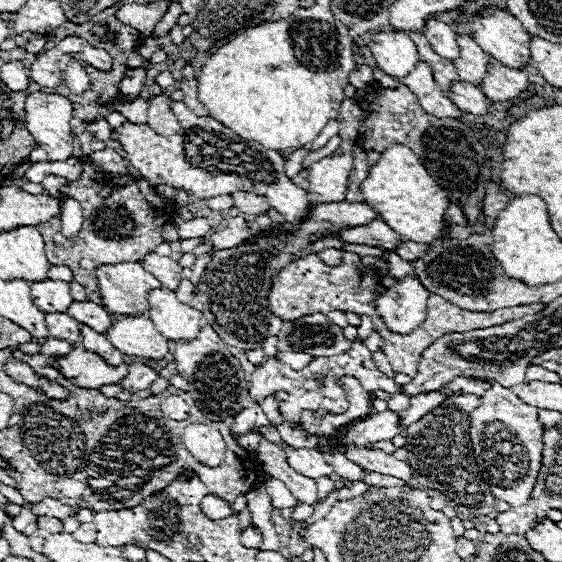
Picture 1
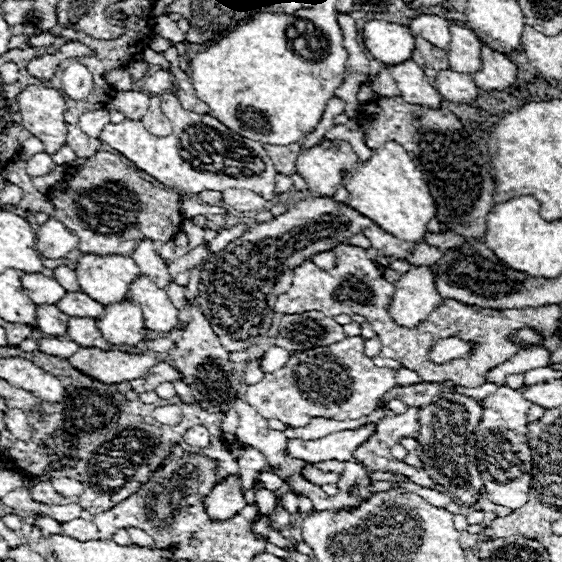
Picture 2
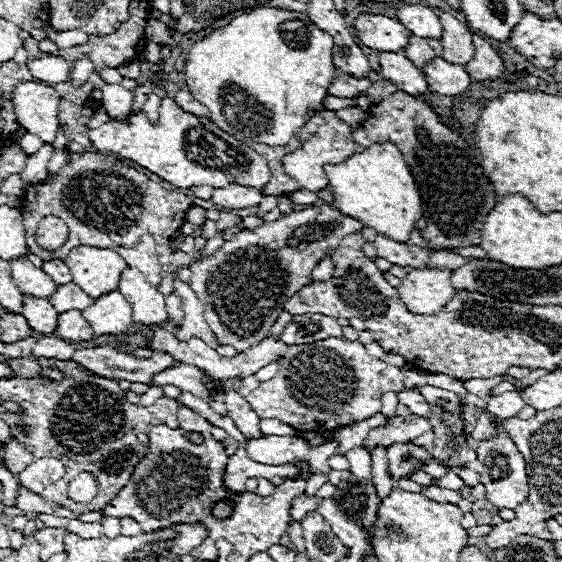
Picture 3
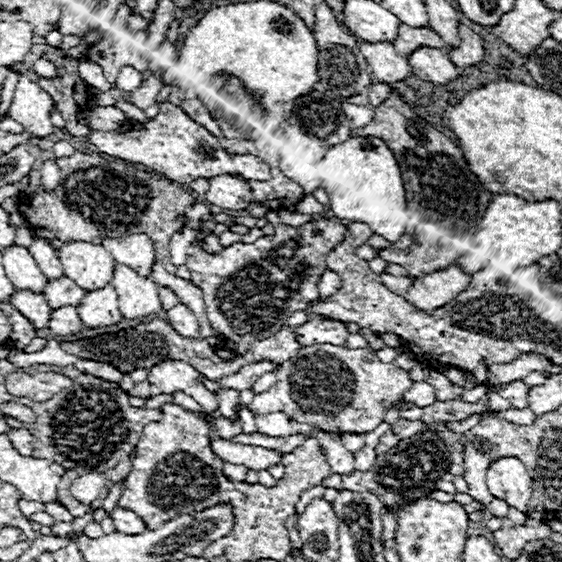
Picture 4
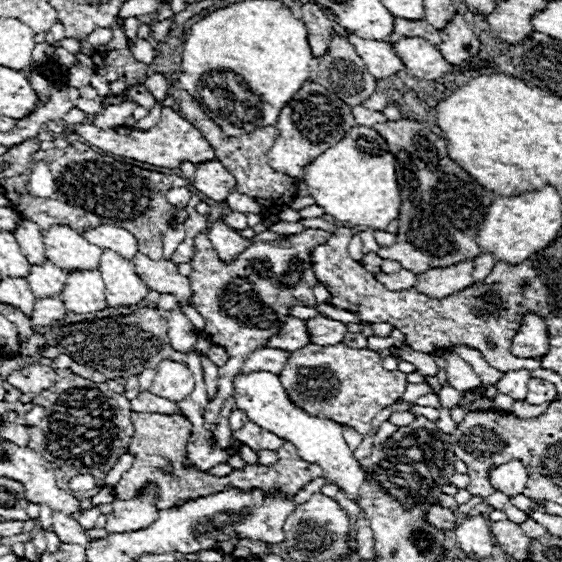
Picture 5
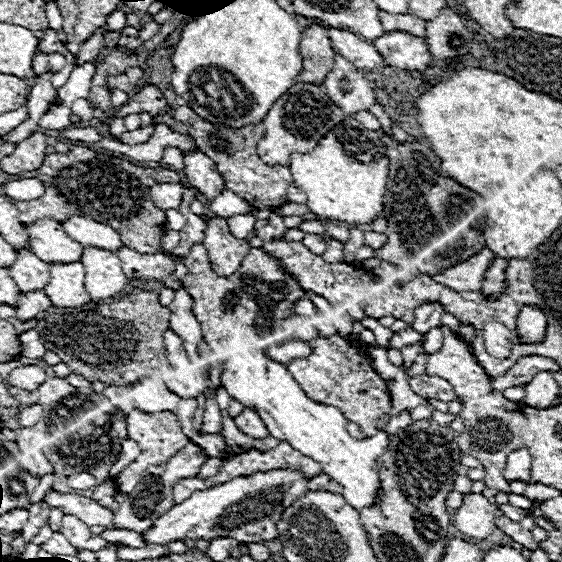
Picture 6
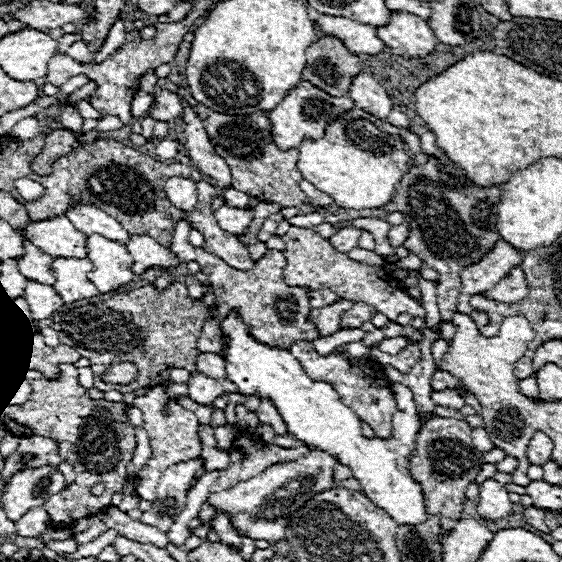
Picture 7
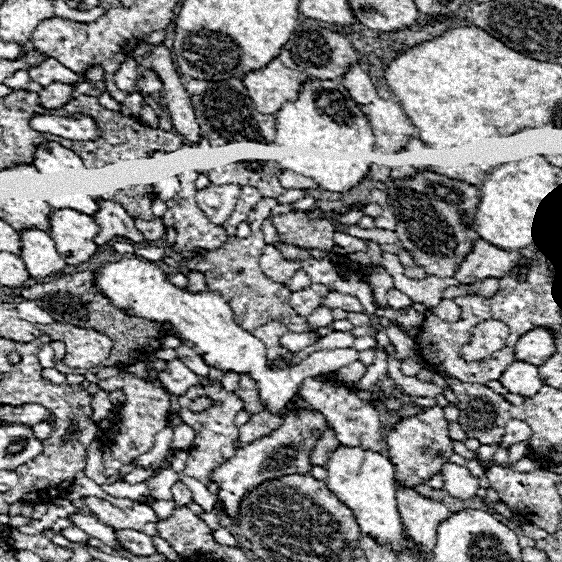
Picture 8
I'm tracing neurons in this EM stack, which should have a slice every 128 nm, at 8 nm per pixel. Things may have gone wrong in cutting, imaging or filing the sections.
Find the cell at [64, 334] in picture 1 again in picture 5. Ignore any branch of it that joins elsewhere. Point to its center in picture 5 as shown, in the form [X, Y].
[13, 291]

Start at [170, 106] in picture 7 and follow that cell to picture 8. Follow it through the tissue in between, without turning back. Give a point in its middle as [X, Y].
[149, 83]

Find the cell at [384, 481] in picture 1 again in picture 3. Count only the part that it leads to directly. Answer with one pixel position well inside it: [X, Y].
[443, 496]

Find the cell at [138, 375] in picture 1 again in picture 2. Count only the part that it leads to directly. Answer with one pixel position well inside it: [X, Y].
[164, 372]

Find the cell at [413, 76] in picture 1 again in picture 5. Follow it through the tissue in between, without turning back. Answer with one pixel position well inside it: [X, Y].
[380, 61]

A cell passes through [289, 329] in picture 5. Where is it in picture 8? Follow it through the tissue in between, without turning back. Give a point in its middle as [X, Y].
[305, 301]

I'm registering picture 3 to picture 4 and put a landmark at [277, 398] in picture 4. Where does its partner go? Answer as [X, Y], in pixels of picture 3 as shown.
[273, 395]

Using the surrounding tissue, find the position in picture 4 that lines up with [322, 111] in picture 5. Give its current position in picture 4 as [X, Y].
[318, 108]

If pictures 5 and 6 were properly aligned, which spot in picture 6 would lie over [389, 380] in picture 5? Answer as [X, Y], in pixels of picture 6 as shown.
[393, 378]

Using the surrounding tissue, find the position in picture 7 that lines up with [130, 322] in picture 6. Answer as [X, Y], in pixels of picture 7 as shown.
[153, 322]

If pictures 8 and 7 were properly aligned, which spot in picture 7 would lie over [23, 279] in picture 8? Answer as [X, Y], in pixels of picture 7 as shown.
[45, 302]

